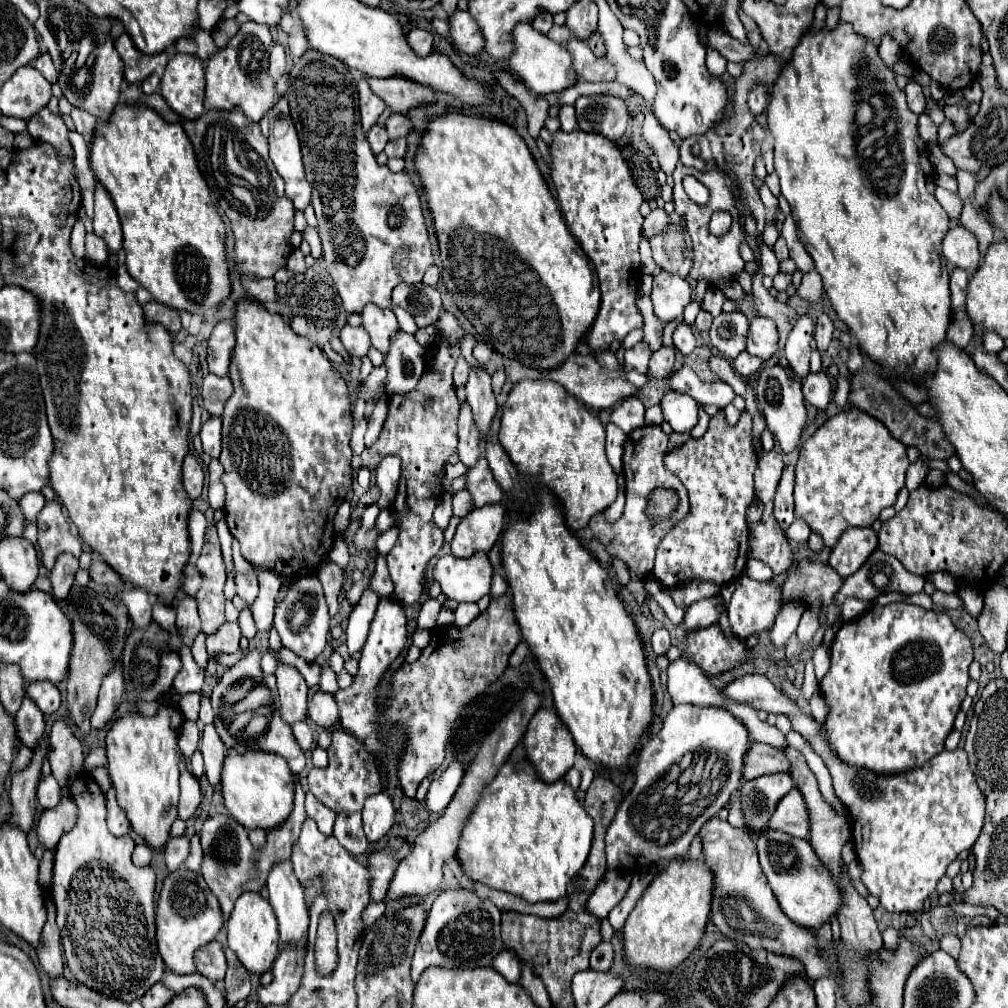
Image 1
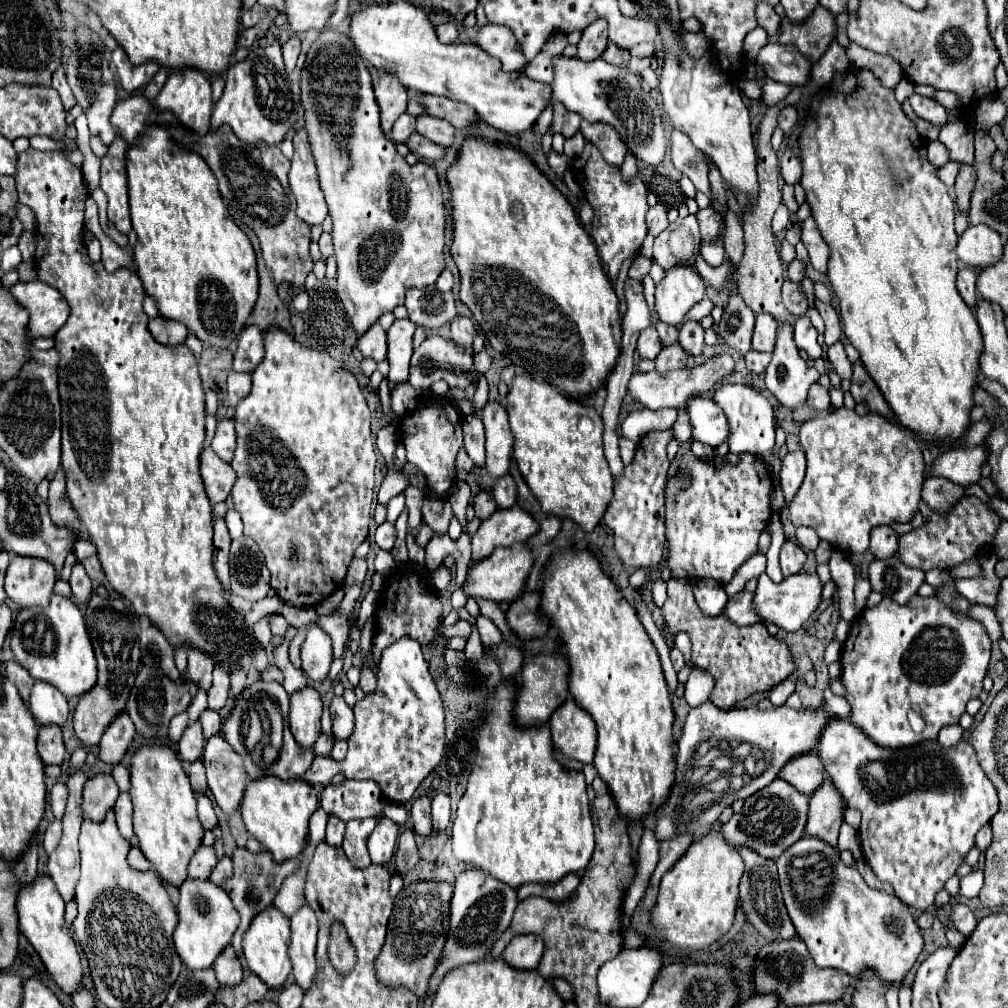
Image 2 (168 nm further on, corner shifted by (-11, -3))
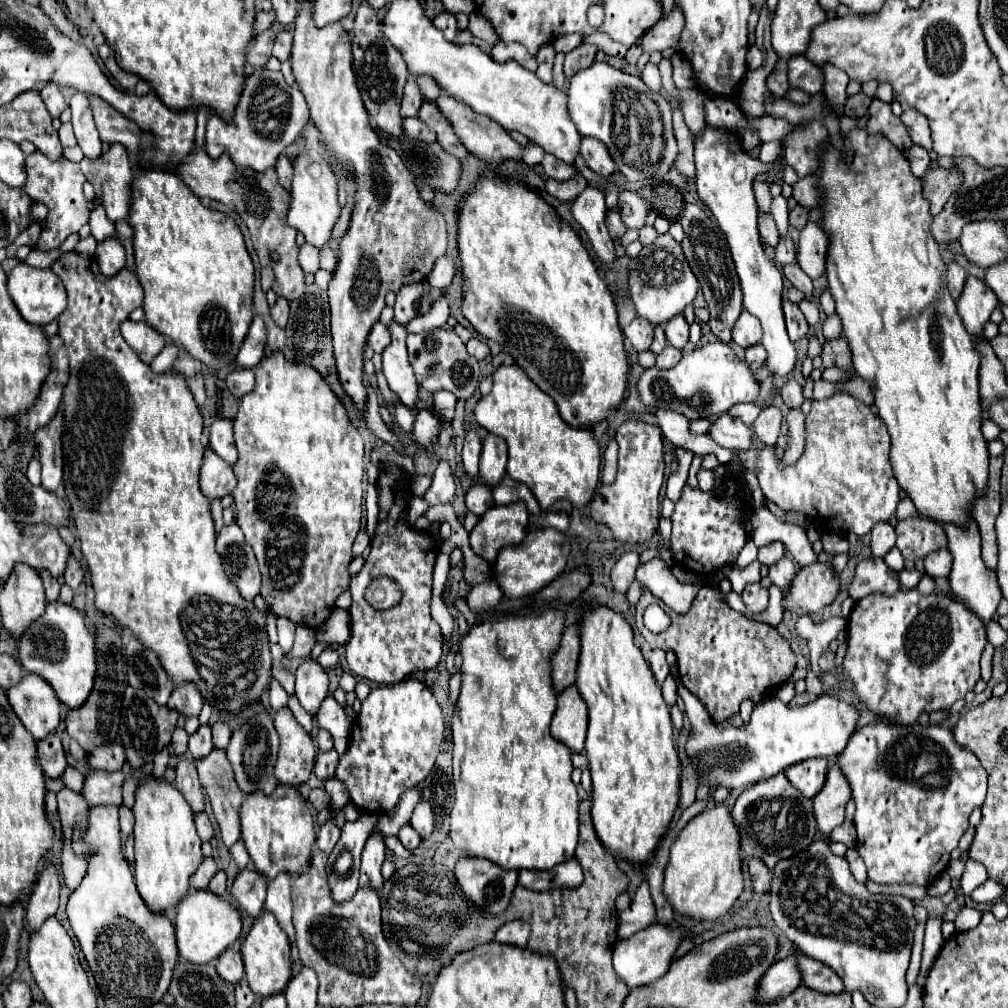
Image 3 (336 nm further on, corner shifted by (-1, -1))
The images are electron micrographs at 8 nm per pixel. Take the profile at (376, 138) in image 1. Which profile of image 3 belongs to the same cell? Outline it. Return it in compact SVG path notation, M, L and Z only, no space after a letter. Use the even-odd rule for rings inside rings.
M409 76L407 86L405 86L405 94L403 94L403 102L401 102L401 116L417 116L419 108L423 104L419 86L417 86L417 76Z

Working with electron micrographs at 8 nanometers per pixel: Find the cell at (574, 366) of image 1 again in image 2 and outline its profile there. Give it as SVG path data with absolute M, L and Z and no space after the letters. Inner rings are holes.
M719 354L705 364L697 364L693 370L675 370L675 374L639 374L635 372L629 380L629 396L633 396L635 402L643 404L649 410L659 410L659 408L683 408L687 406L687 398L699 396L701 392L711 392L715 388L715 382L719 382L723 376L729 376L733 372L733 358L729 354Z

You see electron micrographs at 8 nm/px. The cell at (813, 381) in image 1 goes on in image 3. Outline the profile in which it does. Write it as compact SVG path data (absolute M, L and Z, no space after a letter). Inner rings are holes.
M789 380L783 388L781 388L781 400L789 406L789 408L799 408L803 404L803 388L799 382Z

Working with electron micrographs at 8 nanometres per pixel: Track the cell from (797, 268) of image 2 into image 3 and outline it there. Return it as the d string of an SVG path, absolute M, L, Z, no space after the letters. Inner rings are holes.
M785 234L785 236L779 238L779 244L775 246L775 258L777 258L777 262L781 266L795 262L795 244L793 244L793 240L791 240L789 234Z

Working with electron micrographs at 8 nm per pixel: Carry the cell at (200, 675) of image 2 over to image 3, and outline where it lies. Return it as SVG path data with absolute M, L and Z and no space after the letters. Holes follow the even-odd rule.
M179 684L179 686L175 686L167 706L169 706L169 710L175 710L177 714L189 718L189 716L199 716L203 700L193 684Z

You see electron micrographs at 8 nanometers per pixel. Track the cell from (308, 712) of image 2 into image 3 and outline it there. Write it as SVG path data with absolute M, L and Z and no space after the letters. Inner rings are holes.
M289 708L277 710L273 716L273 724L281 740L275 764L275 778L283 786L301 786L309 780L313 772L317 748Z

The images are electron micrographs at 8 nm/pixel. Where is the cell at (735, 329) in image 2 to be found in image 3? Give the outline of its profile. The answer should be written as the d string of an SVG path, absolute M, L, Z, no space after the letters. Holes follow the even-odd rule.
M685 204L685 212L683 212L683 216L679 218L679 222L681 222L683 230L685 230L685 238L683 238L683 242L681 242L683 254L685 254L685 258L689 260L691 270L693 270L695 278L697 278L699 284L701 284L703 296L705 296L705 300L707 300L707 308L709 308L709 312L711 312L709 328L711 328L711 332L713 332L721 342L727 344L727 342L731 342L731 328L733 328L737 316L739 316L741 310L743 310L743 306L741 306L743 294L741 294L739 276L737 276L737 272L735 272L735 264L733 264L731 250L729 250L729 246L727 246L725 234L721 232L719 224L717 224L713 218L709 218L709 216L703 212L701 206L695 206L695 204ZM699 262L703 262L703 264L709 268L709 272L715 274L717 280L711 282L711 280L709 280L709 274L707 274L703 268L699 268L699 266L701 266Z

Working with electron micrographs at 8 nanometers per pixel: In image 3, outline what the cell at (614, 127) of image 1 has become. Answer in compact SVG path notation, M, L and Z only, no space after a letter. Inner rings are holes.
M583 138L581 140L581 158L583 162L599 176L609 178L615 172L615 164L613 158L609 156L605 144L601 144L599 140L593 138Z

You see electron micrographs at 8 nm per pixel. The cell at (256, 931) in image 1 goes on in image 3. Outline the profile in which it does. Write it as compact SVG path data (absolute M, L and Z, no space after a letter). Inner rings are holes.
M263 912L247 938L241 944L241 954L245 962L245 978L249 982L249 988L259 996L259 998L269 998L273 994L285 992L291 976L293 976L293 962L291 962L291 944L287 934L281 930L277 924L275 916L269 912Z

